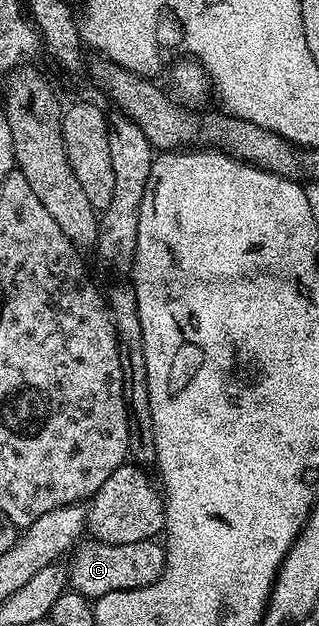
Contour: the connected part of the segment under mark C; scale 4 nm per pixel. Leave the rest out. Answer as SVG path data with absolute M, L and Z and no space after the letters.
M151 539L138 541L134 545L110 545L88 541L85 547L77 546L71 552L71 559L72 563L67 564L71 590L95 601L106 593L133 591L153 583L164 568L164 548L159 542Z

